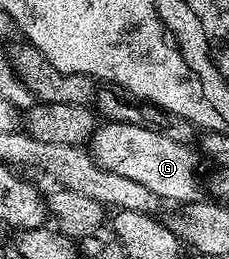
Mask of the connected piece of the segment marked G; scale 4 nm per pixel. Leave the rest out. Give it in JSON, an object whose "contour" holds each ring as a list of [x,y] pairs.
{"contour":[[[106,121],[95,126],[88,150],[99,165],[108,169],[108,173],[120,173],[120,177],[128,177],[144,185],[144,189],[152,189],[159,200],[171,199],[177,205],[185,205],[199,198],[199,156],[187,144],[172,141],[169,133],[156,133],[152,129],[140,129],[140,125]]]}

